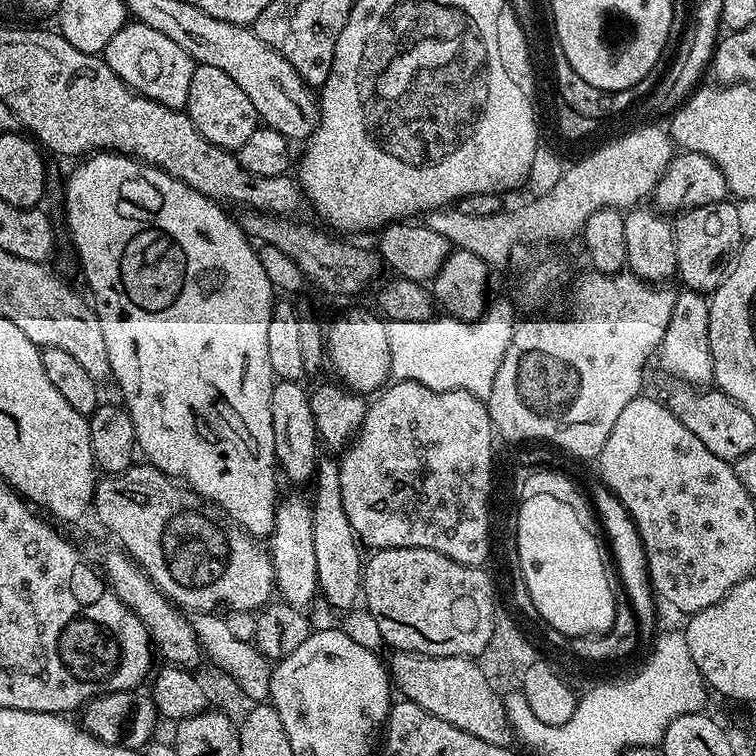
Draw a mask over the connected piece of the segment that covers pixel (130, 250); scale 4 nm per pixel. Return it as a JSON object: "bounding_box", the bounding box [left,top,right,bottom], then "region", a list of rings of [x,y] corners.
{"bounding_box":[64,150,278,537],"region":[[[111,150],[93,152],[77,164],[80,165],[69,174],[68,185],[64,188],[64,216],[68,219],[72,244],[84,267],[84,280],[92,290],[90,303],[96,309],[98,322],[102,322],[102,338],[106,338],[106,356],[110,358],[111,377],[116,380],[124,395],[122,404],[134,422],[136,443],[143,459],[167,476],[183,482],[252,537],[271,537],[278,503],[278,465],[274,450],[274,422],[270,422],[270,394],[274,377],[270,353],[266,351],[266,330],[270,327],[274,289],[270,278],[266,278],[266,270],[262,270],[259,251],[239,223],[235,219],[231,220],[220,209],[223,207],[217,201],[210,196],[198,194],[198,190],[186,186],[186,182],[177,176],[166,174],[152,164],[145,164],[135,156],[125,156],[122,152]]]}

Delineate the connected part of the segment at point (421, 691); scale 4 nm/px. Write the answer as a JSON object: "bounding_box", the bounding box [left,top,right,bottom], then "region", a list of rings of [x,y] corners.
{"bounding_box":[388,652,514,747],"region":[[[413,652],[393,653],[388,669],[395,691],[405,700],[422,706],[430,714],[490,742],[494,746],[509,747],[514,733],[508,725],[508,715],[504,709],[504,697],[488,682],[477,661],[466,656],[419,656]]]}

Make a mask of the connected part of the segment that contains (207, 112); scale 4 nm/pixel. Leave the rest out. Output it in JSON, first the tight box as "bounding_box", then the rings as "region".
{"bounding_box":[186,64,258,149],"region":[[[197,64],[190,78],[190,94],[186,111],[198,134],[202,134],[202,138],[214,142],[214,146],[219,148],[240,149],[246,142],[250,142],[250,134],[254,134],[258,126],[254,102],[246,98],[242,86],[238,86],[238,82],[230,78],[230,74],[205,64]]]}

